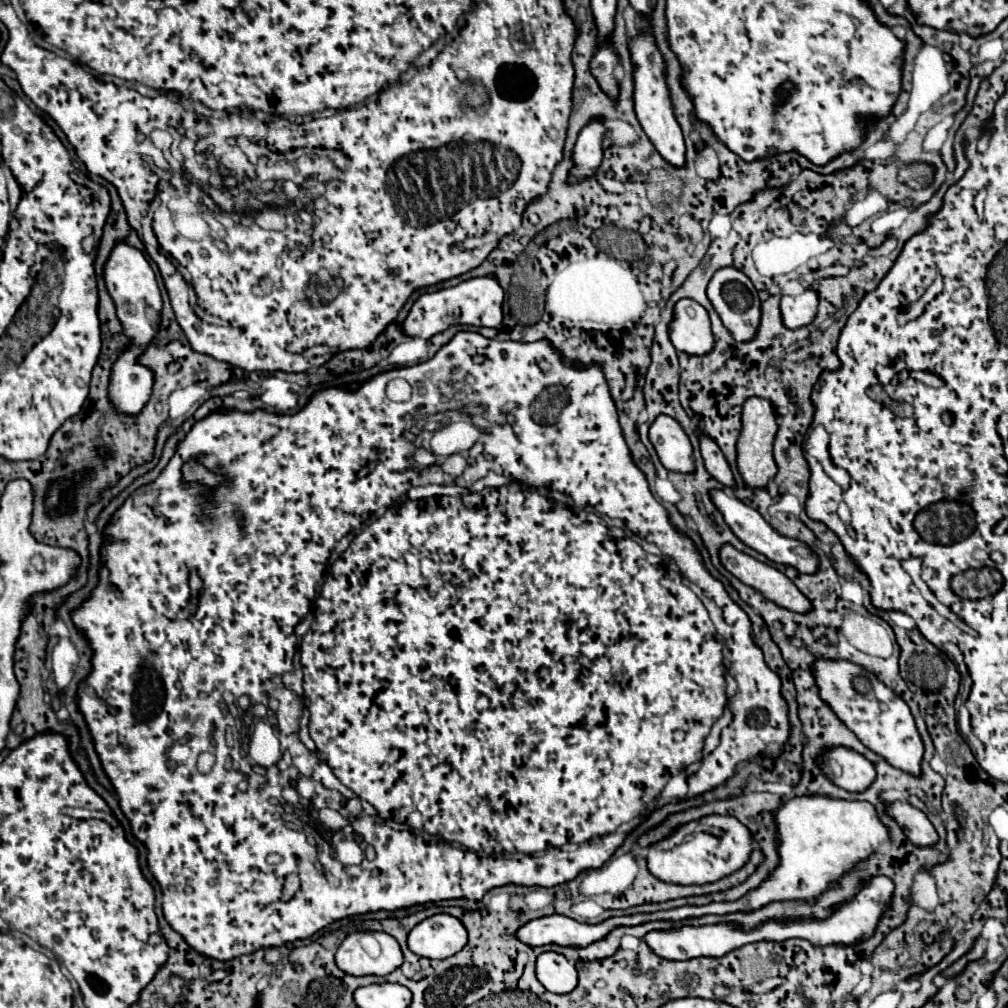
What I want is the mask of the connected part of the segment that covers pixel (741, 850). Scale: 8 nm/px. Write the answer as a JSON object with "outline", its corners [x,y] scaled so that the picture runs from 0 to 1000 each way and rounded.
{"outline":[[[698,810],[690,815],[679,817],[665,831],[645,839],[643,863],[657,875],[667,877],[702,877],[734,863],[746,847],[746,825],[728,810]]]}

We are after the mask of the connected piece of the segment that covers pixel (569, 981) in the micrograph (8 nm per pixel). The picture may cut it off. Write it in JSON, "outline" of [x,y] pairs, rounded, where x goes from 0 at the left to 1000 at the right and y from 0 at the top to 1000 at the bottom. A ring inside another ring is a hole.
{"outline":[[[540,944],[532,952],[532,968],[536,976],[550,986],[563,986],[573,978],[573,966],[558,946]]]}

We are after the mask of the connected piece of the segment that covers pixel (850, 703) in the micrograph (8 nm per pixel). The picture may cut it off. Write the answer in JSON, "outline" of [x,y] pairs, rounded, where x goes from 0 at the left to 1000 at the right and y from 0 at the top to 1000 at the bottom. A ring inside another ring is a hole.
{"outline":[[[810,655],[808,657],[808,671],[813,683],[813,690],[823,698],[823,702],[831,708],[831,712],[853,732],[853,736],[875,750],[887,762],[893,762],[905,770],[913,770],[913,758],[917,750],[917,736],[911,728],[907,710],[899,696],[889,690],[879,679],[875,679],[867,669],[859,667],[851,659],[841,655]],[[857,671],[863,675],[865,685],[861,688],[853,688],[845,675]]]}

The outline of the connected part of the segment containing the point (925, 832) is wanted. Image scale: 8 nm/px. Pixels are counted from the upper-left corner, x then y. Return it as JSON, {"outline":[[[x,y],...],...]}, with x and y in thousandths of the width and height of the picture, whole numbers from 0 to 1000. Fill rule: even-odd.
{"outline":[[[883,796],[881,808],[889,812],[889,815],[899,825],[901,833],[907,839],[927,839],[931,837],[931,825],[927,823],[925,815],[919,812],[919,808],[905,798],[897,796]]]}

